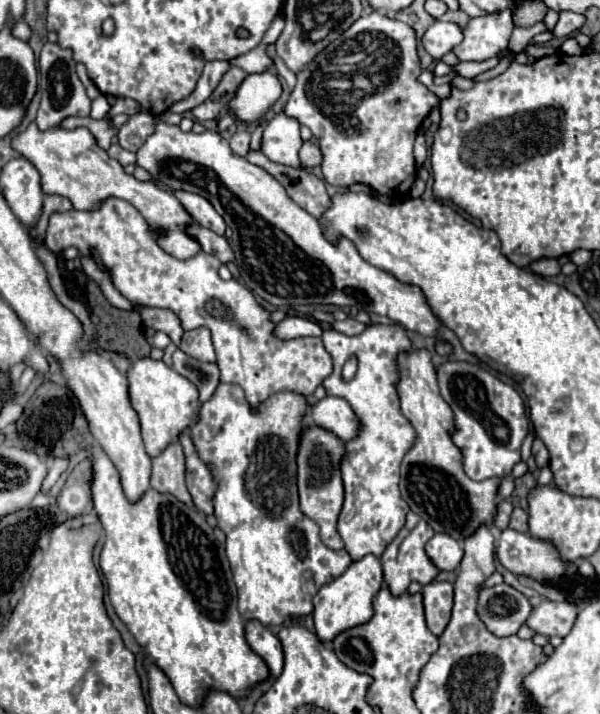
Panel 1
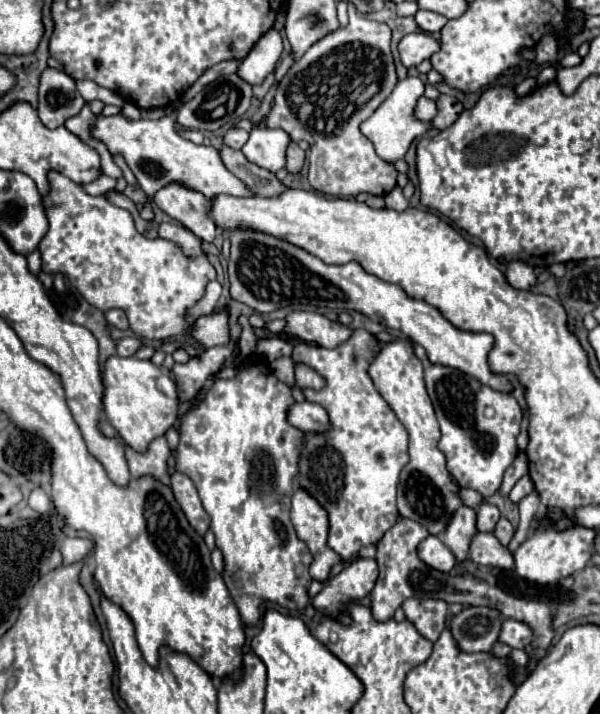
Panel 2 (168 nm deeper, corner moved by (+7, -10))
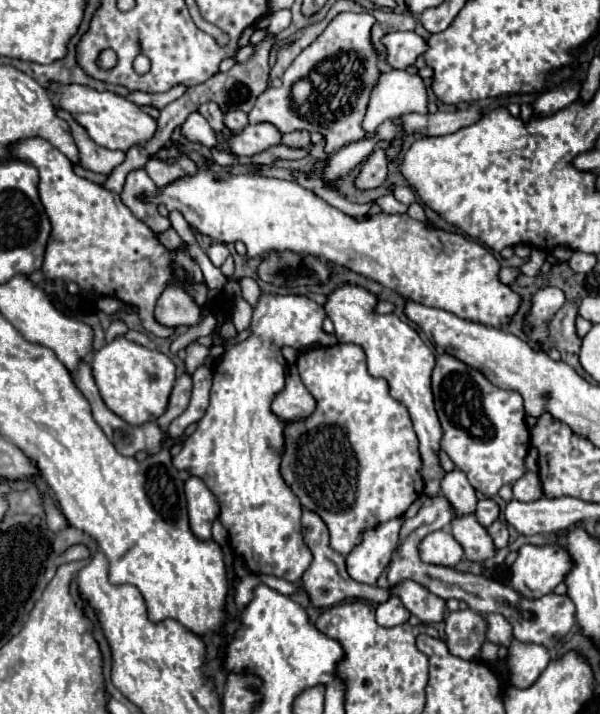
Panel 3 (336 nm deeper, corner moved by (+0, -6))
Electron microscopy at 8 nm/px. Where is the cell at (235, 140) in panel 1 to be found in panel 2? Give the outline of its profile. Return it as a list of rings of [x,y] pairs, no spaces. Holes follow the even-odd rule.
[[[229,129],[225,133],[225,137],[223,137],[223,143],[233,147],[233,149],[241,149],[247,143],[247,139],[249,139],[247,131],[243,131],[243,129]]]

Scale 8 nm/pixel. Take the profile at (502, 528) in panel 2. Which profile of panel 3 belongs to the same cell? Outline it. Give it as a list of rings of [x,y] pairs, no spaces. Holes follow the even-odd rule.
[[[496,521],[496,523],[492,523],[490,527],[488,527],[488,531],[490,531],[490,535],[494,537],[494,545],[498,547],[498,549],[504,549],[506,545],[508,545],[508,525],[504,523],[504,521]]]

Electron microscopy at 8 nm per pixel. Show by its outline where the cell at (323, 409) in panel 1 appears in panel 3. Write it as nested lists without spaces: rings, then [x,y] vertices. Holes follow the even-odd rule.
[[[292,367],[286,375],[286,389],[276,395],[272,401],[272,411],[282,419],[282,421],[300,421],[308,415],[314,413],[316,409],[316,399],[308,393],[308,389],[302,385],[298,371]]]

